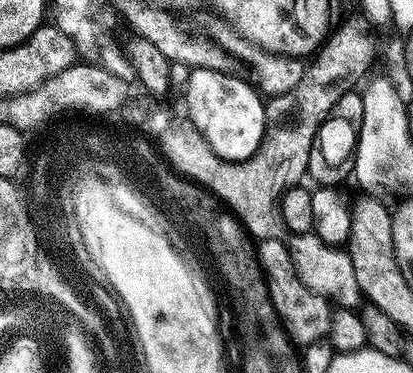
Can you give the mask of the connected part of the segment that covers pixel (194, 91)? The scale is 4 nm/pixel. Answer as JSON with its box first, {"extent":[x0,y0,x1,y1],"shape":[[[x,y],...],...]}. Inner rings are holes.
{"extent":[184,67,268,163],"shape":[[[195,67],[184,88],[189,122],[221,159],[229,159],[231,163],[256,153],[268,122],[268,107],[263,96],[247,80],[246,83],[234,75],[225,75],[222,69]]]}

